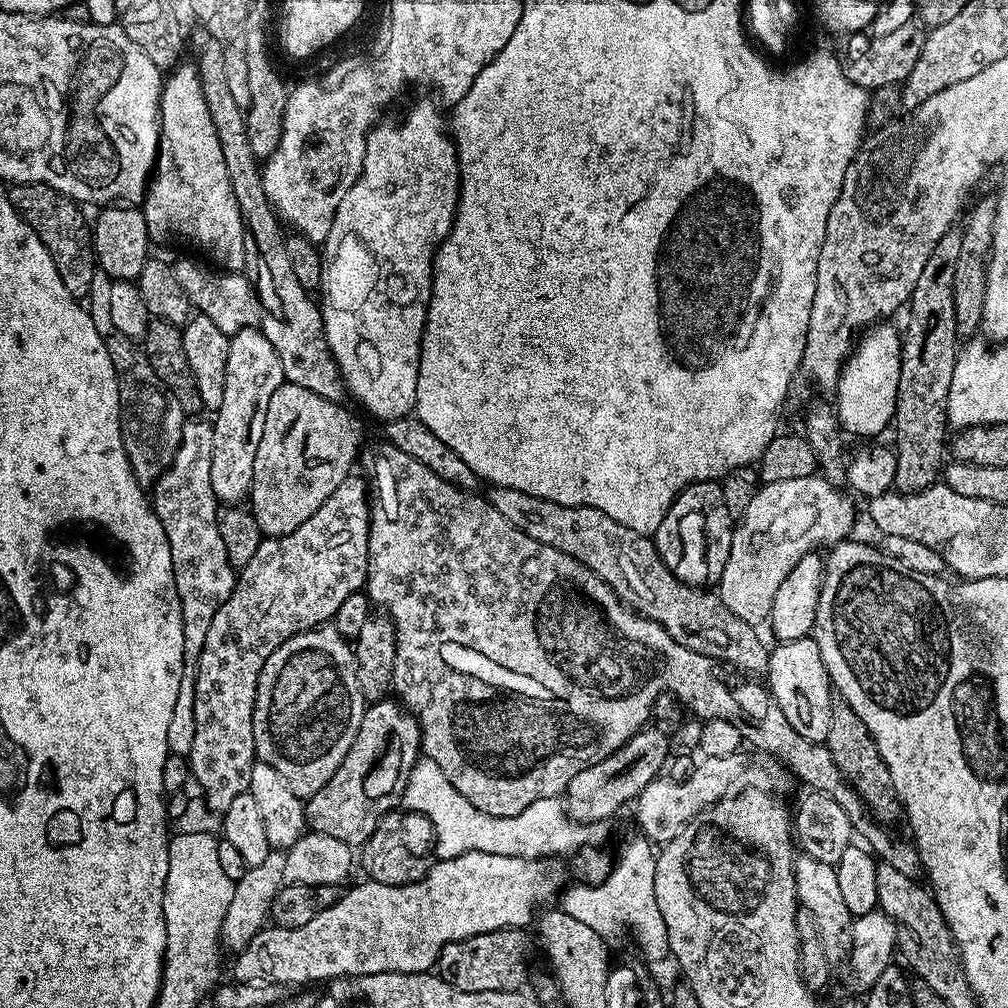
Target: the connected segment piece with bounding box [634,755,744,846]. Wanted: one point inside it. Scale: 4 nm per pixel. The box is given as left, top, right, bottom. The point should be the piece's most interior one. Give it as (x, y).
(665, 806)

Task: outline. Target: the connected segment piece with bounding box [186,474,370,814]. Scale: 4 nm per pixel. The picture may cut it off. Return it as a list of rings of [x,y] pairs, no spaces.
[[[350,474],[294,530],[285,536],[273,536],[261,539],[258,551],[244,568],[239,569],[236,585],[226,598],[226,602],[214,614],[210,630],[206,630],[206,642],[202,646],[200,661],[196,667],[194,682],[194,746],[188,751],[187,761],[190,776],[204,791],[204,800],[208,808],[216,814],[230,810],[230,802],[238,794],[248,791],[250,770],[257,764],[254,746],[254,702],[258,678],[266,658],[299,632],[308,632],[311,628],[327,625],[333,614],[342,606],[350,594],[361,591],[368,578],[368,513],[370,511],[370,488],[363,475]]]

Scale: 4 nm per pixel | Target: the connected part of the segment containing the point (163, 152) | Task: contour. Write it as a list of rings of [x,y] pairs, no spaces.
[[[181,62],[175,69],[167,73],[160,90],[160,148],[156,151],[156,167],[150,177],[146,195],[142,201],[142,211],[148,223],[148,235],[156,240],[181,240],[200,252],[209,256],[213,265],[219,266],[225,272],[244,272],[246,246],[244,245],[244,223],[238,210],[238,202],[234,198],[234,190],[230,186],[230,174],[226,174],[226,161],[222,159],[222,146],[218,146],[218,134],[214,134],[214,121],[210,118],[210,109],[206,106],[206,98],[202,98],[202,82],[196,73],[196,65],[192,62]]]

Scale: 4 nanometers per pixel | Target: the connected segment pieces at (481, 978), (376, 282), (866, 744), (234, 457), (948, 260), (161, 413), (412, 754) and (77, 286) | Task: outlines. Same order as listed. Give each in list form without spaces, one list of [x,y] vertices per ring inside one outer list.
[[[503,928],[450,942],[440,951],[438,975],[455,984],[458,990],[467,992],[514,992],[523,989],[529,979],[528,955],[532,952],[532,944],[534,948],[533,937],[531,940],[528,934],[522,928]]]
[[[420,100],[401,120],[381,119],[373,124],[367,136],[366,152],[362,162],[362,174],[350,190],[346,190],[346,198],[338,202],[338,210],[334,214],[334,222],[330,226],[330,234],[322,245],[324,300],[320,304],[320,313],[324,319],[326,342],[340,368],[340,377],[349,397],[353,396],[372,416],[377,416],[381,422],[389,422],[409,415],[416,407],[418,394],[418,366],[420,365],[420,343],[424,337],[424,323],[428,313],[428,303],[432,297],[432,257],[452,229],[456,217],[456,207],[460,201],[460,163],[456,157],[456,145],[452,142],[446,120],[440,117],[440,112],[428,100]]]
[[[836,698],[832,702],[830,714],[830,734],[827,738],[827,746],[838,770],[848,782],[848,787],[853,788],[860,795],[869,816],[878,824],[893,826],[901,823],[904,816],[904,804],[898,798],[898,790],[894,790],[894,778],[890,778],[890,766],[878,754],[878,746],[866,730],[866,722],[854,714],[854,710],[846,701]]]
[[[259,327],[243,328],[235,332],[228,341],[230,354],[226,354],[226,390],[222,393],[222,406],[214,414],[211,421],[214,434],[214,454],[210,458],[210,486],[214,486],[214,494],[221,505],[247,501],[252,494],[254,482],[254,454],[258,454],[258,442],[262,442],[262,426],[266,422],[266,406],[270,406],[270,398],[278,386],[285,383],[282,374],[282,362],[278,362],[278,354],[274,354],[274,346],[264,337]]]
[[[951,228],[938,240],[929,261],[918,277],[917,285],[911,291],[911,298],[906,305],[906,326],[901,331],[900,372],[898,394],[896,395],[896,414],[894,417],[894,432],[896,428],[896,444],[894,451],[898,470],[896,471],[895,491],[921,492],[941,479],[945,467],[946,440],[944,431],[949,431],[948,395],[950,383],[953,382],[958,339],[955,330],[954,314],[954,273],[956,261],[960,253],[962,233],[959,229]]]
[[[112,338],[112,340],[107,341],[107,345],[110,352],[110,362],[114,362],[116,381],[120,391],[120,429],[122,430],[124,449],[137,480],[140,481],[141,485],[152,486],[155,485],[156,479],[163,474],[165,468],[172,465],[174,454],[182,442],[186,414],[182,410],[182,406],[178,406],[178,398],[168,395],[168,391],[165,390],[158,378],[158,374],[154,374],[150,362],[146,362],[146,354],[133,341]]]
[[[392,698],[369,703],[365,707],[360,729],[346,758],[342,758],[338,770],[334,770],[334,778],[330,778],[330,782],[326,782],[326,786],[322,786],[318,794],[307,797],[304,805],[307,827],[318,834],[330,834],[330,838],[338,838],[338,842],[346,842],[349,846],[364,845],[370,834],[374,834],[384,815],[401,803],[406,782],[410,778],[410,770],[414,770],[421,755],[420,724],[416,717],[403,704]]]
[[[16,182],[8,188],[10,202],[16,207],[20,219],[27,227],[32,229],[32,235],[40,240],[42,246],[46,246],[48,258],[58,266],[58,278],[62,278],[62,286],[65,292],[72,295],[72,299],[80,300],[88,294],[90,282],[94,282],[94,274],[98,271],[96,263],[96,250],[92,247],[93,229],[90,227],[90,220],[80,213],[81,205],[71,197],[63,196],[62,193],[49,186],[46,182]]]

